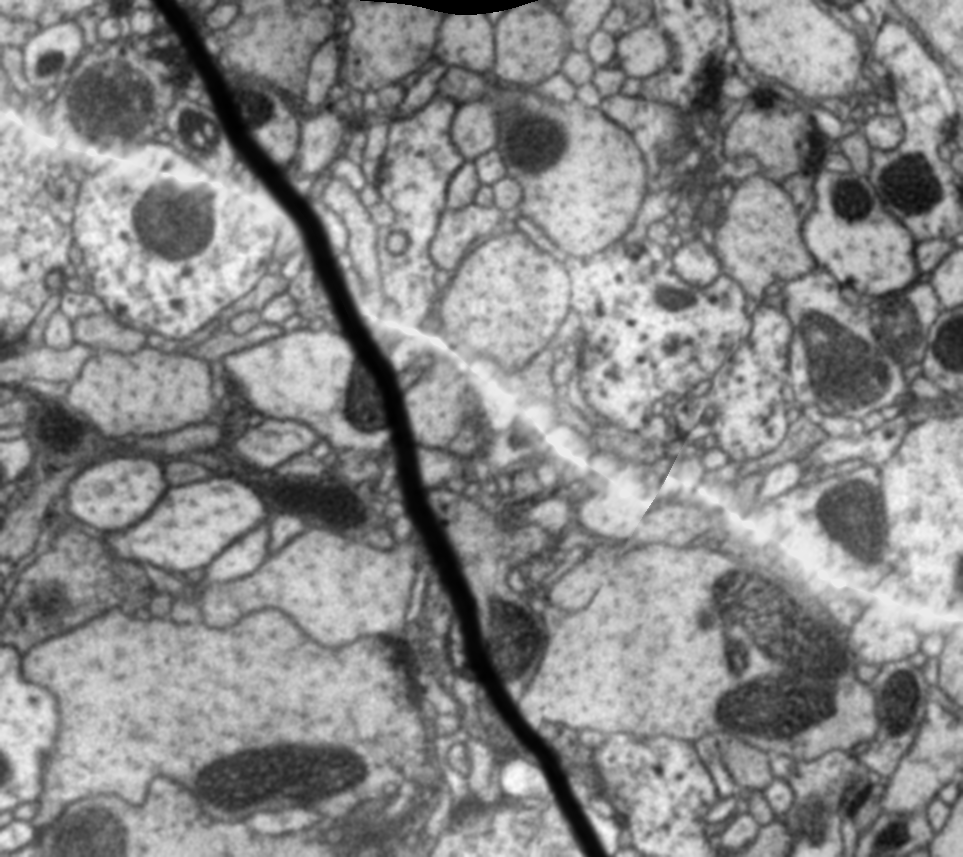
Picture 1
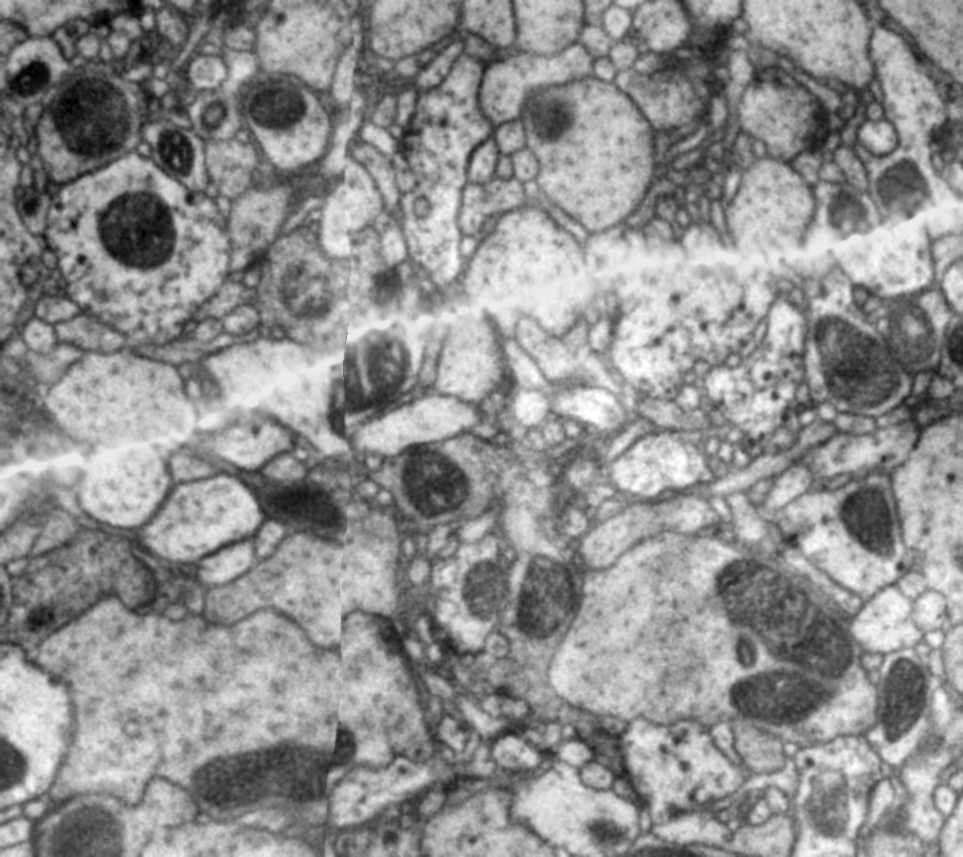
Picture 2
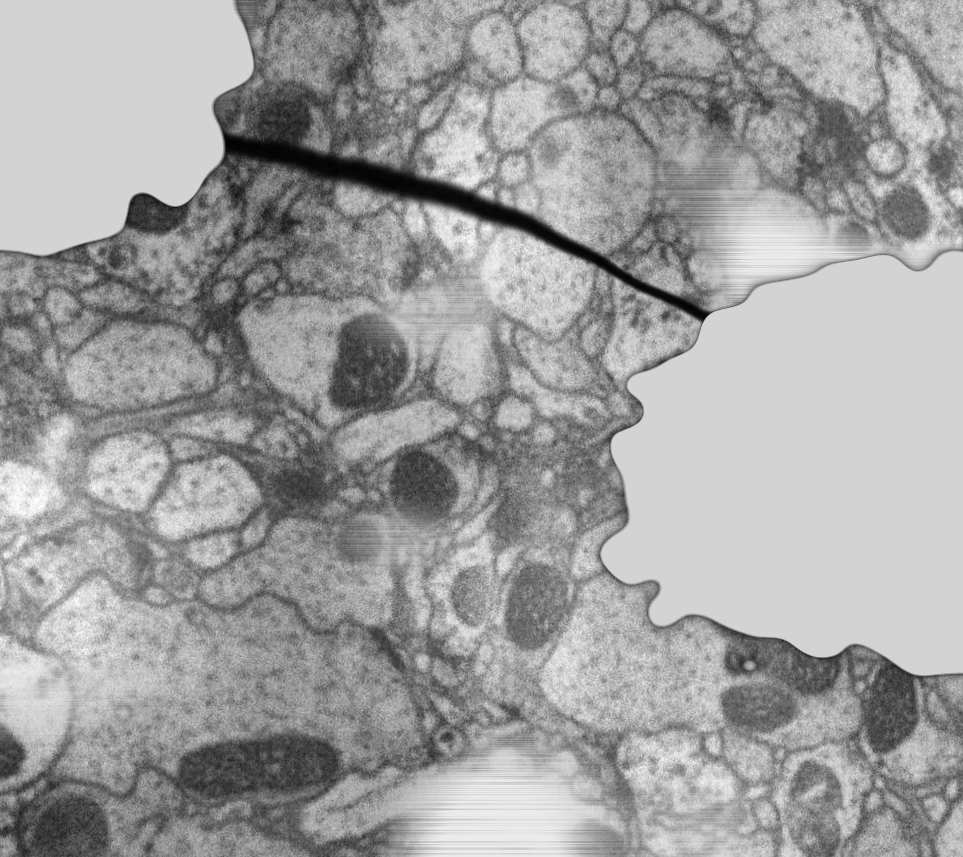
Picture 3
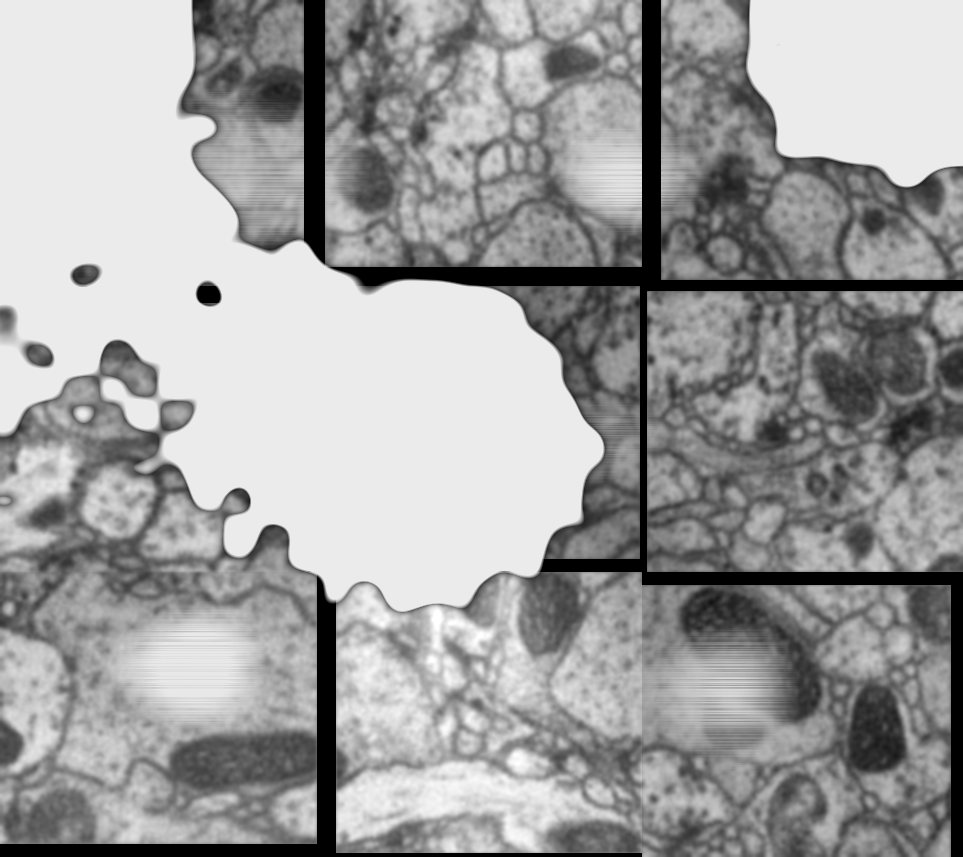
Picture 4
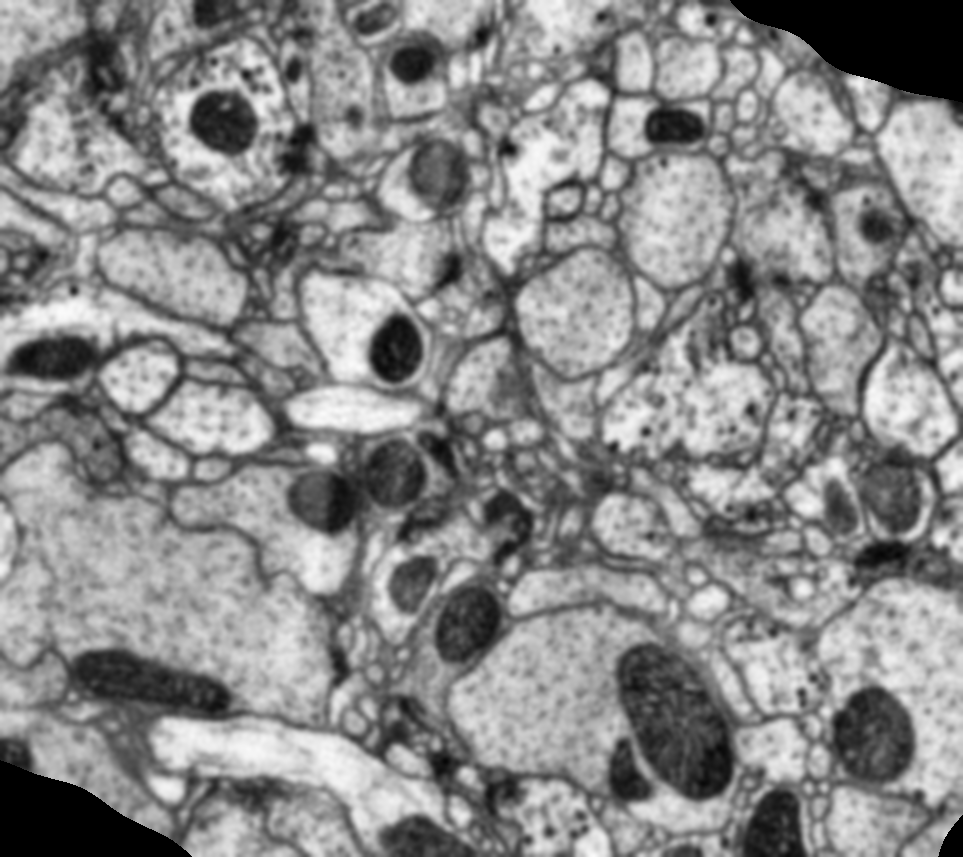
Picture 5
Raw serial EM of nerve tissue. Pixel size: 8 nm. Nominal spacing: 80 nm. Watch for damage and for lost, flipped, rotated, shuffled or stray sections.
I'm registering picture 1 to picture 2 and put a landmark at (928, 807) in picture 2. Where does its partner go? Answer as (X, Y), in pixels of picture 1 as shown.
(918, 819)

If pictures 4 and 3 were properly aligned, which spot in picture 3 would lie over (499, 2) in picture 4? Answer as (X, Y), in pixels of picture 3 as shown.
(489, 39)

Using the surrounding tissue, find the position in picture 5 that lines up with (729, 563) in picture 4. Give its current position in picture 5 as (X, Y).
(670, 630)

